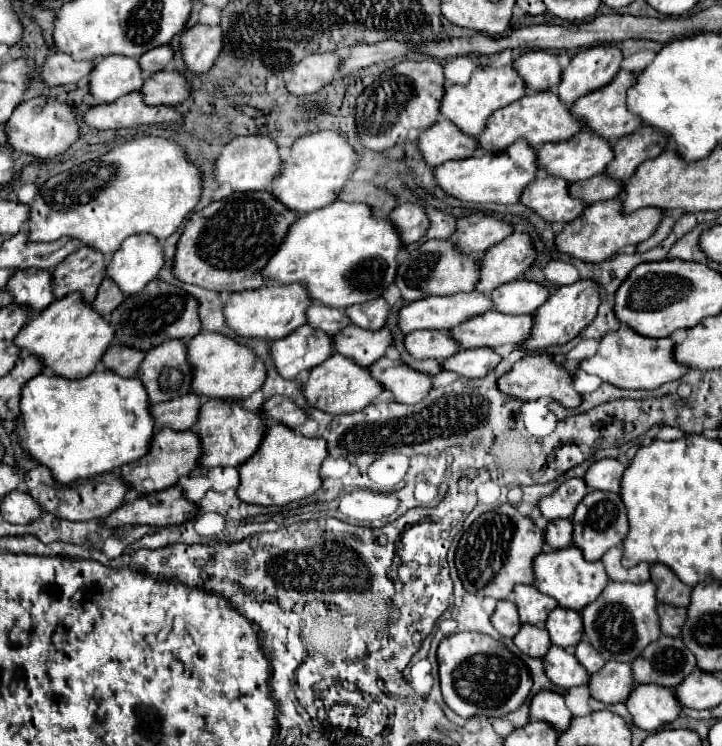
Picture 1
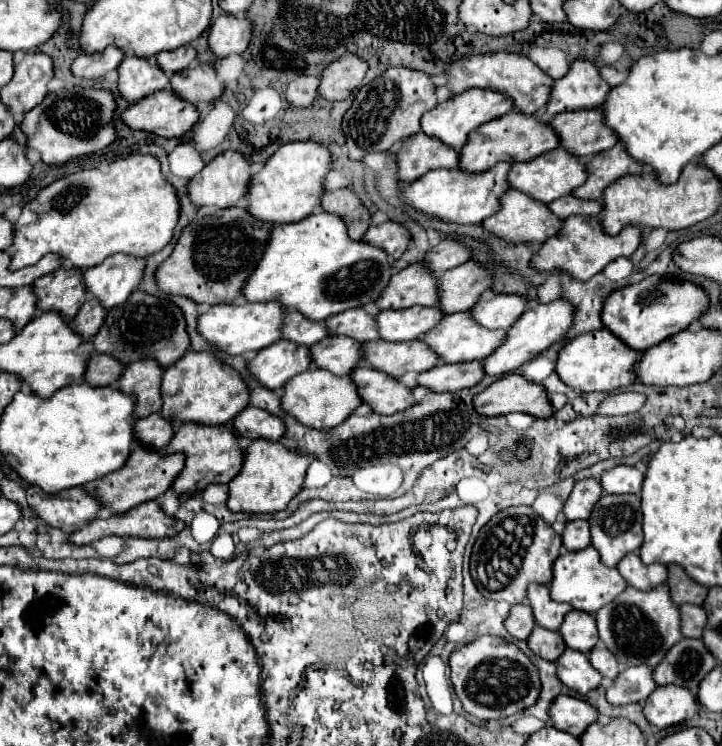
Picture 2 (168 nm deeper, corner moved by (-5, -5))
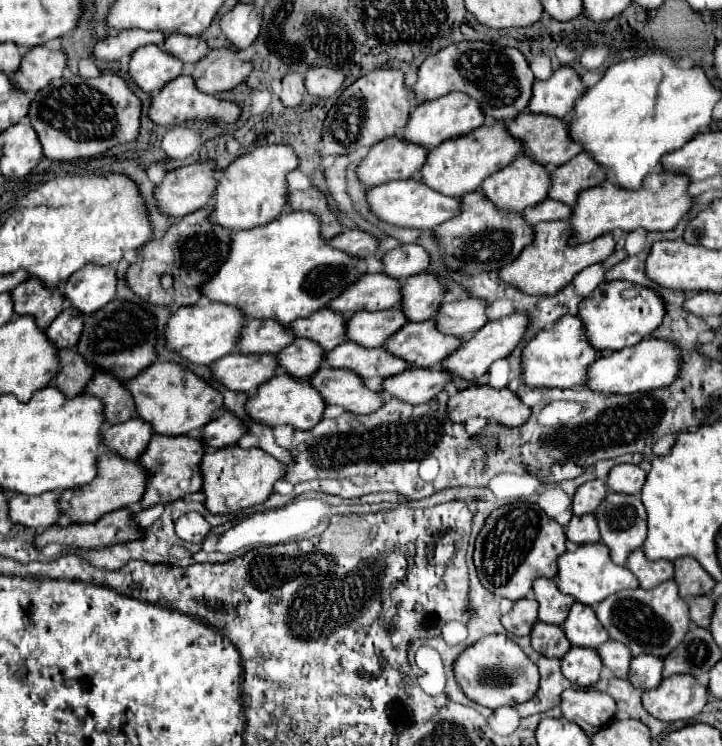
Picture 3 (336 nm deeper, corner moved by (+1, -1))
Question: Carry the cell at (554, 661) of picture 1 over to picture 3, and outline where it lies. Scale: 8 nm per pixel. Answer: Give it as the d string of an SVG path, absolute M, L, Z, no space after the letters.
M572 645L570 651L562 657L562 673L568 681L578 687L592 687L600 679L602 661L596 649L584 649Z

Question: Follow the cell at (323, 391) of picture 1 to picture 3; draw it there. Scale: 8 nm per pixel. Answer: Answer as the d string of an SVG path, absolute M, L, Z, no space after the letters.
M276 375L268 383L260 385L258 391L246 403L246 411L252 419L270 427L292 425L300 431L312 429L316 423L320 423L324 417L324 409L326 403L320 391L316 391L308 379L292 379L292 375Z

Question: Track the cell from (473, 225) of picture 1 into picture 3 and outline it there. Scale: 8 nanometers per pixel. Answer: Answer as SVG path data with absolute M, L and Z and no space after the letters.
M416 243L400 245L394 251L386 253L382 271L396 279L408 279L412 275L424 273L428 269L428 251Z

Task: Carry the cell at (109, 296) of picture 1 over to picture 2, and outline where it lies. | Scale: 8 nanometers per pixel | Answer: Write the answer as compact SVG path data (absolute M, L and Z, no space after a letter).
M86 299L84 305L80 307L80 311L76 313L76 317L70 321L70 327L84 339L90 341L96 333L98 327L104 323L104 311L102 305L98 303L98 299Z

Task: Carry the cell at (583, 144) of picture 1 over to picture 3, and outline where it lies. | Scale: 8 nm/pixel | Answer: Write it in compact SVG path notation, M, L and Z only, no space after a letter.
M518 155L508 167L484 179L482 193L500 209L524 211L548 197L548 175L548 167Z

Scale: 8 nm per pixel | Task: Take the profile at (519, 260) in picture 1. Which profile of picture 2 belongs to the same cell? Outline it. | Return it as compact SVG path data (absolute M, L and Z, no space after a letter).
M466 261L438 277L438 309L446 315L468 311L482 291L488 291L492 277L478 263Z

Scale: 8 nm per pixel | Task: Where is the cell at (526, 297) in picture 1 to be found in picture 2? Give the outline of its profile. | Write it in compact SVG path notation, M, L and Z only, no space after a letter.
M494 295L490 301L478 301L472 309L470 315L472 319L486 327L486 329L504 329L518 319L526 311L526 299L518 295Z

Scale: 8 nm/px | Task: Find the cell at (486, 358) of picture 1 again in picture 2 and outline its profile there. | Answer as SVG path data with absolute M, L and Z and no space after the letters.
M470 361L470 363L458 363L448 365L440 363L416 377L416 385L428 387L434 393L446 393L446 391L460 391L466 387L474 387L482 379L482 363Z

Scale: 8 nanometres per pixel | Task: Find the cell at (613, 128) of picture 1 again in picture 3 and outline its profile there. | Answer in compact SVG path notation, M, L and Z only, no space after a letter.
M524 111L508 121L508 131L524 141L524 153L542 165L564 165L584 149L568 135L568 121Z

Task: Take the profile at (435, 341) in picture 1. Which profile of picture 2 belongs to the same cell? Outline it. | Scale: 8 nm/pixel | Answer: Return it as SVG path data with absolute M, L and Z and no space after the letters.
M382 339L366 341L360 351L364 363L368 363L372 369L384 371L394 379L408 371L422 373L438 365L438 357L420 339L406 343L382 343Z

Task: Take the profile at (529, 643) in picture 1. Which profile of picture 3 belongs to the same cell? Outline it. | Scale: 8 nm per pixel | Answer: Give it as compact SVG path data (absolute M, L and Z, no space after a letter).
M536 621L530 633L532 639L532 649L538 651L544 657L562 657L568 649L570 643L558 625L546 625L542 621Z

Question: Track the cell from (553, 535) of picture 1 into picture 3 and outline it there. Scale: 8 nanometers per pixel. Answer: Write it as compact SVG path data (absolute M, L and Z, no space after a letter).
M594 515L572 517L566 527L566 537L568 537L568 541L572 541L576 545L600 541L600 533L598 533L598 525L596 525Z

